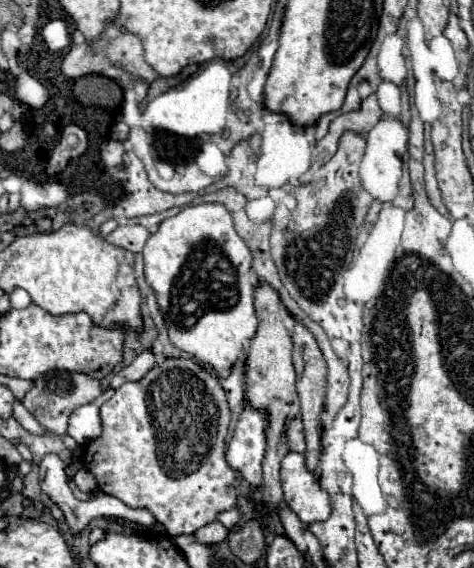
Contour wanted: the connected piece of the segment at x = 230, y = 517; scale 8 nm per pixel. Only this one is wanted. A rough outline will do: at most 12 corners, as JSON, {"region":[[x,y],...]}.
{"region":[[237,507],[217,513],[217,521],[235,527],[241,519]]}

